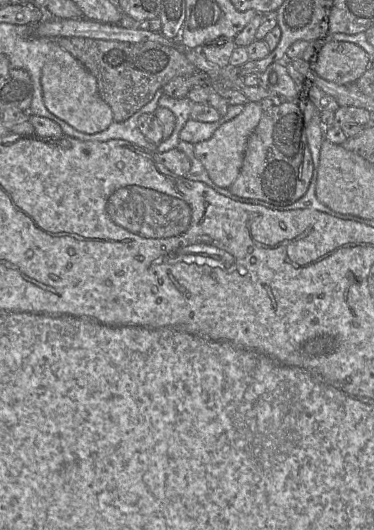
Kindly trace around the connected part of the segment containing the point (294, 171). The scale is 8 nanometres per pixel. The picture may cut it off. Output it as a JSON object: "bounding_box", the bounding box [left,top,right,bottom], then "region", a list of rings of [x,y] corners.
{"bounding_box":[227,101,314,206],"region":[[[295,101],[275,102],[263,110],[257,127],[249,137],[239,176],[227,188],[228,191],[238,197],[259,199],[276,206],[290,205],[299,200],[307,192],[314,173],[306,130],[302,112]]]}

